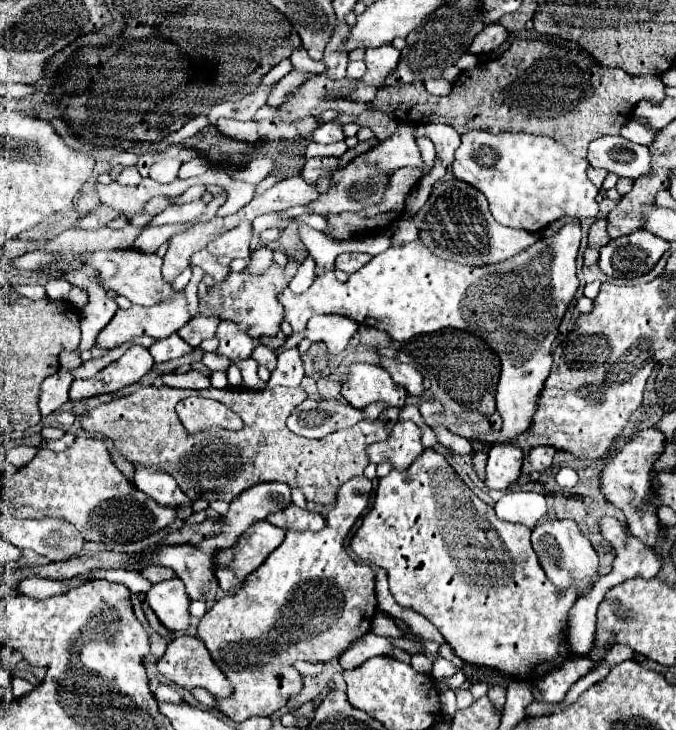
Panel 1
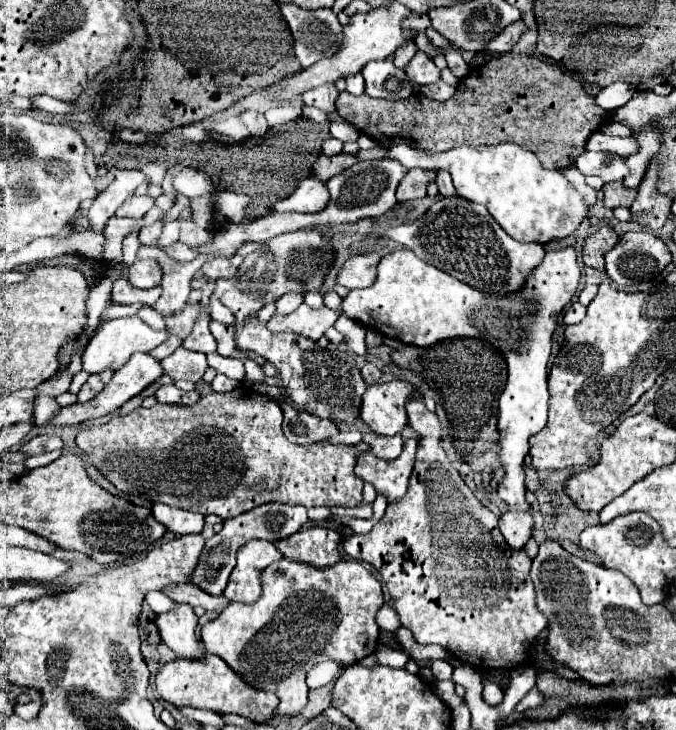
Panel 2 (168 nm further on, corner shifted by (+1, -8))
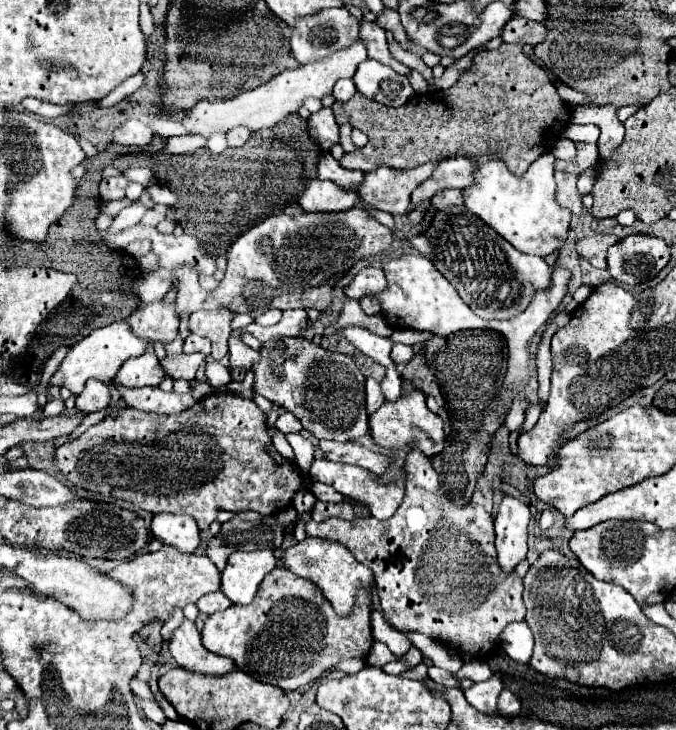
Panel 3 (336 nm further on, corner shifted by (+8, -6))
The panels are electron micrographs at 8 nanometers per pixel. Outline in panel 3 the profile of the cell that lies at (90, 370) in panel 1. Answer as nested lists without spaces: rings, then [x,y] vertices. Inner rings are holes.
[[[90,379],[84,391],[76,397],[76,407],[88,413],[102,411],[108,405],[110,405],[110,389],[102,381],[96,381],[96,379]]]

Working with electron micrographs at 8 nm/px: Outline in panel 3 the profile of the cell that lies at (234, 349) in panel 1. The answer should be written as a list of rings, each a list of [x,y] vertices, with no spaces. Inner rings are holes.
[[[228,309],[198,311],[198,313],[190,315],[190,321],[188,321],[190,333],[196,333],[196,335],[210,339],[212,359],[216,359],[216,361],[226,357],[232,319],[234,319],[234,313],[228,311]]]

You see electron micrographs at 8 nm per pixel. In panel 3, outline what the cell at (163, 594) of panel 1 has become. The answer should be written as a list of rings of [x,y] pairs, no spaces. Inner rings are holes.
[[[186,619],[186,623],[182,623],[182,627],[178,627],[174,631],[174,637],[172,637],[168,649],[170,649],[172,659],[180,667],[190,669],[194,673],[206,673],[206,675],[222,677],[226,673],[238,671],[232,659],[214,655],[202,645],[202,639],[200,639],[196,625],[188,619]]]

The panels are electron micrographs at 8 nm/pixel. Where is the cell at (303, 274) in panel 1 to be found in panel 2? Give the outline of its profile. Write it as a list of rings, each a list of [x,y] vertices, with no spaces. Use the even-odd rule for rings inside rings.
[[[285,293],[281,299],[277,299],[277,313],[291,313],[303,303],[303,297],[297,293]]]

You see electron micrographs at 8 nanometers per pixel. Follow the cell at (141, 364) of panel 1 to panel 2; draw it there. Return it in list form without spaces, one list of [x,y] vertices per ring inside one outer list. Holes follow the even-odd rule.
[[[135,353],[121,369],[117,369],[111,377],[111,381],[105,385],[105,389],[101,393],[97,393],[97,397],[93,397],[93,401],[87,401],[87,403],[73,403],[73,405],[67,405],[57,417],[53,417],[49,421],[49,425],[55,425],[55,427],[65,427],[65,425],[79,425],[81,421],[87,421],[87,419],[97,419],[97,417],[103,417],[115,409],[119,409],[123,403],[127,403],[131,397],[139,395],[147,385],[151,385],[155,379],[159,379],[163,375],[163,369],[159,365],[157,359],[153,359],[149,353]]]

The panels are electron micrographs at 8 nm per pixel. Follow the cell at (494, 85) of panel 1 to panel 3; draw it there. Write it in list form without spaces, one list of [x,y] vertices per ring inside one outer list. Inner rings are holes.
[[[506,43],[494,51],[482,51],[474,59],[472,71],[462,75],[454,87],[414,95],[398,109],[374,103],[362,93],[356,93],[346,103],[336,101],[332,109],[338,123],[348,121],[368,135],[366,147],[340,159],[342,167],[364,173],[374,171],[378,165],[410,169],[446,153],[460,153],[462,157],[500,153],[506,167],[514,175],[522,175],[532,161],[552,149],[570,121],[570,107],[560,99],[544,69],[526,57],[520,45]]]

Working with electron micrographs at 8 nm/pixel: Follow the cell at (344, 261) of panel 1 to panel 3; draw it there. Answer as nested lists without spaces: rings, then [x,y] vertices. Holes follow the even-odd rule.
[[[366,267],[346,287],[346,295],[350,298],[360,300],[366,295],[374,295],[374,293],[380,293],[384,289],[386,289],[384,271],[376,269],[376,267]]]

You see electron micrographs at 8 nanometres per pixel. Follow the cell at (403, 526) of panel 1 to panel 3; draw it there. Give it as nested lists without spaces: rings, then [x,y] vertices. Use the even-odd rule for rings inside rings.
[[[412,449],[408,451],[408,457],[406,457],[406,463],[404,463],[404,469],[406,469],[406,493],[404,493],[404,501],[402,505],[396,509],[396,513],[390,517],[390,521],[378,521],[374,517],[364,517],[364,519],[340,519],[340,517],[332,517],[328,521],[322,521],[322,523],[316,523],[316,521],[308,521],[306,523],[306,533],[308,535],[318,535],[318,537],[326,537],[326,539],[332,539],[332,541],[338,541],[338,543],[344,543],[344,547],[366,567],[370,567],[374,571],[374,577],[378,581],[378,595],[380,595],[380,603],[382,603],[382,611],[384,611],[384,617],[390,625],[398,627],[398,631],[418,631],[422,635],[428,635],[436,641],[442,641],[446,645],[450,645],[452,649],[456,649],[458,653],[470,653],[470,655],[476,655],[476,657],[482,657],[486,653],[490,653],[492,649],[498,647],[498,641],[500,641],[500,633],[502,629],[512,623],[512,621],[524,621],[524,603],[522,603],[522,579],[516,575],[516,573],[502,573],[500,565],[496,563],[496,549],[494,549],[494,521],[490,517],[490,513],[486,513],[484,507],[480,505],[472,505],[472,503],[456,503],[452,501],[446,491],[440,487],[440,479],[438,479],[438,473],[432,469],[432,463],[430,459],[420,453],[418,449]]]

